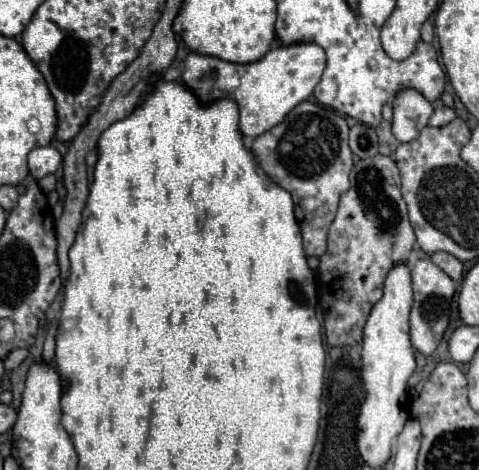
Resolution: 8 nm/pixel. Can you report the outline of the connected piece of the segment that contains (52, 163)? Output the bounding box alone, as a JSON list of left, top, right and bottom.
[28,146,62,180]

